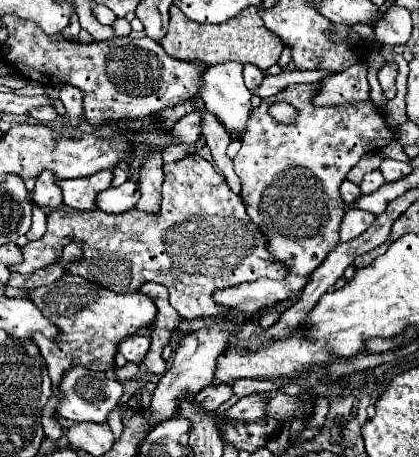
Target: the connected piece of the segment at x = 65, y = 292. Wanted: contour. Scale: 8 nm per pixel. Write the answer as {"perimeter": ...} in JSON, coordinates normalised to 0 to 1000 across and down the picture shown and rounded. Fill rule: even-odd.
{"perimeter":[[[155,597],[150,611],[136,619],[122,619],[112,628],[93,632],[64,632],[64,650],[93,672],[93,681],[141,720],[141,733],[131,742],[112,737],[84,737],[103,786],[112,790],[117,825],[126,838],[126,864],[103,891],[103,912],[117,912],[126,921],[103,921],[103,943],[122,965],[136,965],[150,952],[150,934],[136,921],[131,895],[146,873],[146,829],[169,803],[208,803],[217,812],[260,812],[274,794],[279,755],[289,742],[317,733],[327,720],[351,716],[365,707],[375,672],[365,672],[365,659],[346,646],[332,646],[332,637],[308,646],[279,646],[232,619],[217,619],[198,606]]]}

